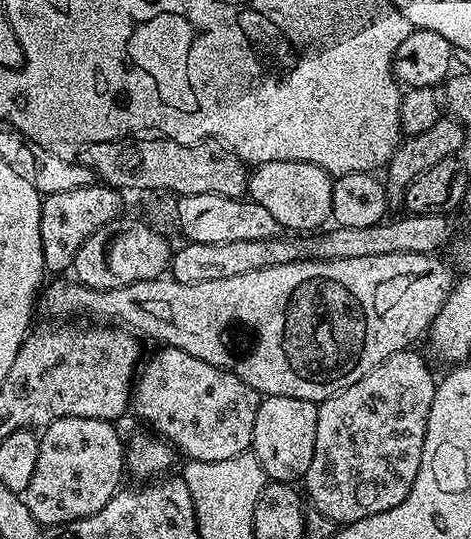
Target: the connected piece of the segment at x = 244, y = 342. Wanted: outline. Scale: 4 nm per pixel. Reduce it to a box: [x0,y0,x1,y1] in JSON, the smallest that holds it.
[43,253,455,403]

